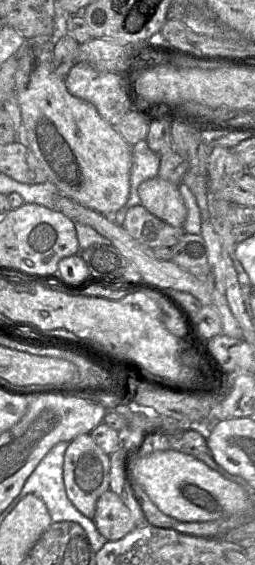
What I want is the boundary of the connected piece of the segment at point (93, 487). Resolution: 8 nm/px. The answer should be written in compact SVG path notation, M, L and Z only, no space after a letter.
M81 434L68 443L64 454L63 482L66 494L76 509L93 519L99 497L109 490L110 456L93 440L90 434Z

